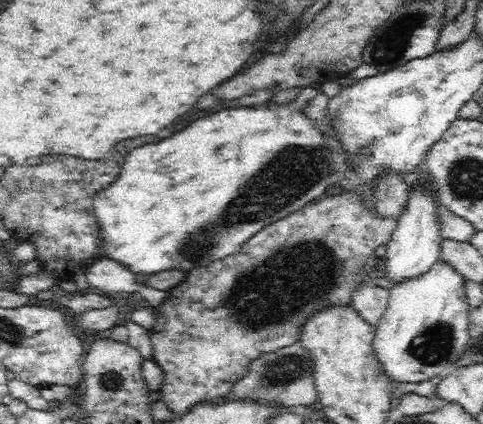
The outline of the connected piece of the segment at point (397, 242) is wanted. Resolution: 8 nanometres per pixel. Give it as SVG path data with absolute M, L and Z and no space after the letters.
M418 166L412 173L405 175L405 182L409 186L409 201L405 211L396 218L397 227L391 233L391 240L386 244L386 277L392 285L401 283L411 277L419 277L431 269L435 261L439 261L443 239L440 234L440 219L437 213L436 190L430 189L431 178L424 166Z

